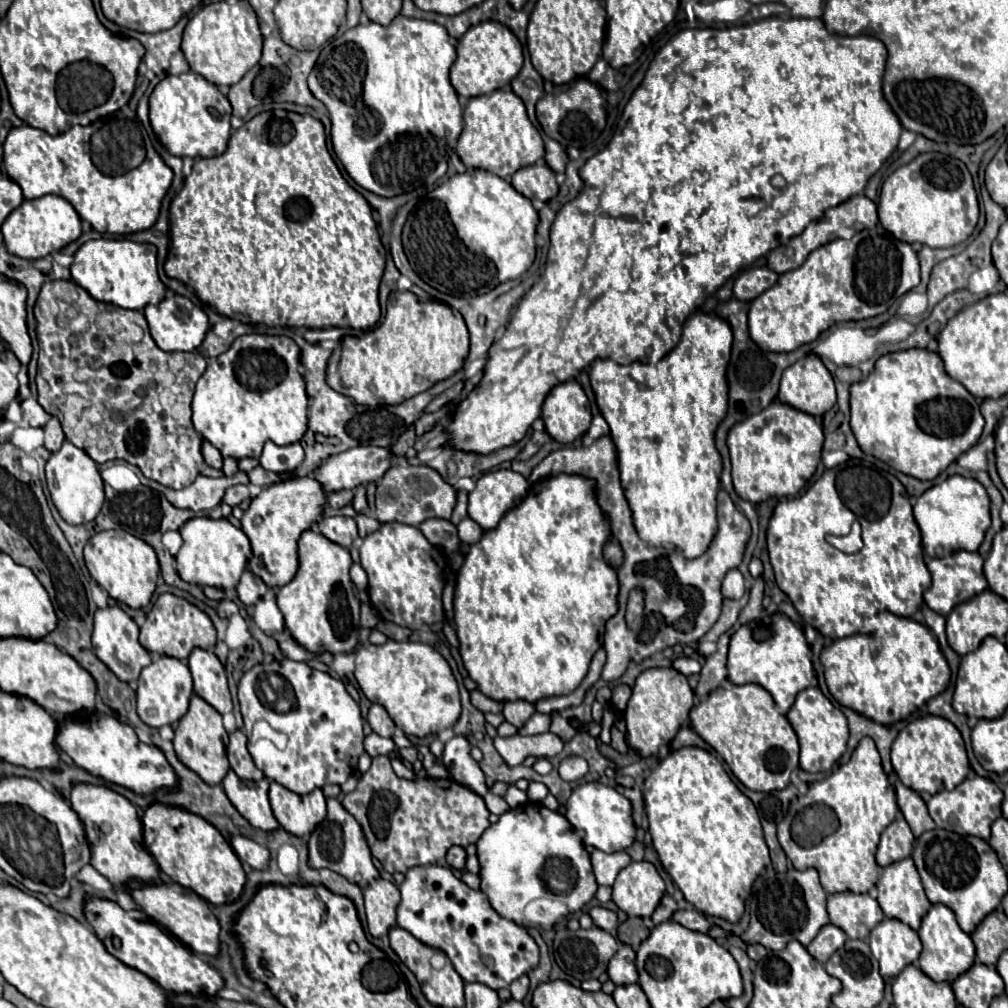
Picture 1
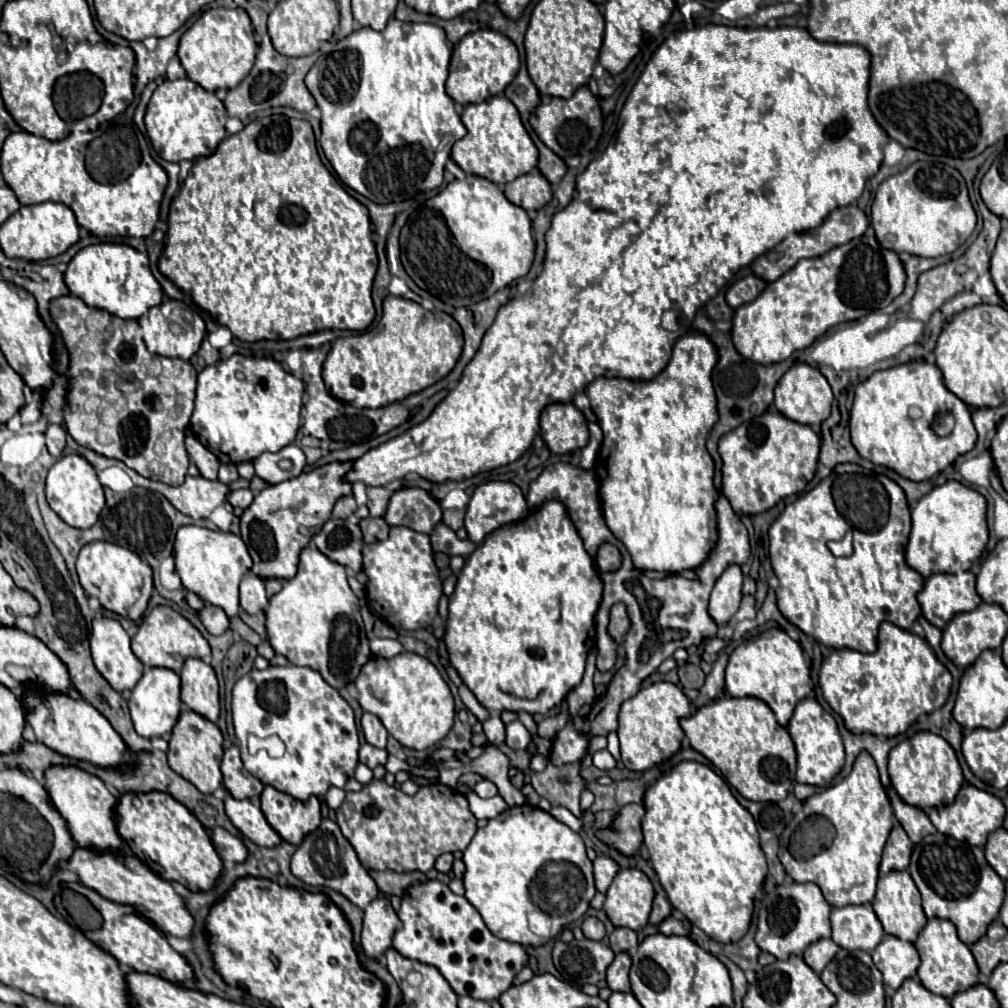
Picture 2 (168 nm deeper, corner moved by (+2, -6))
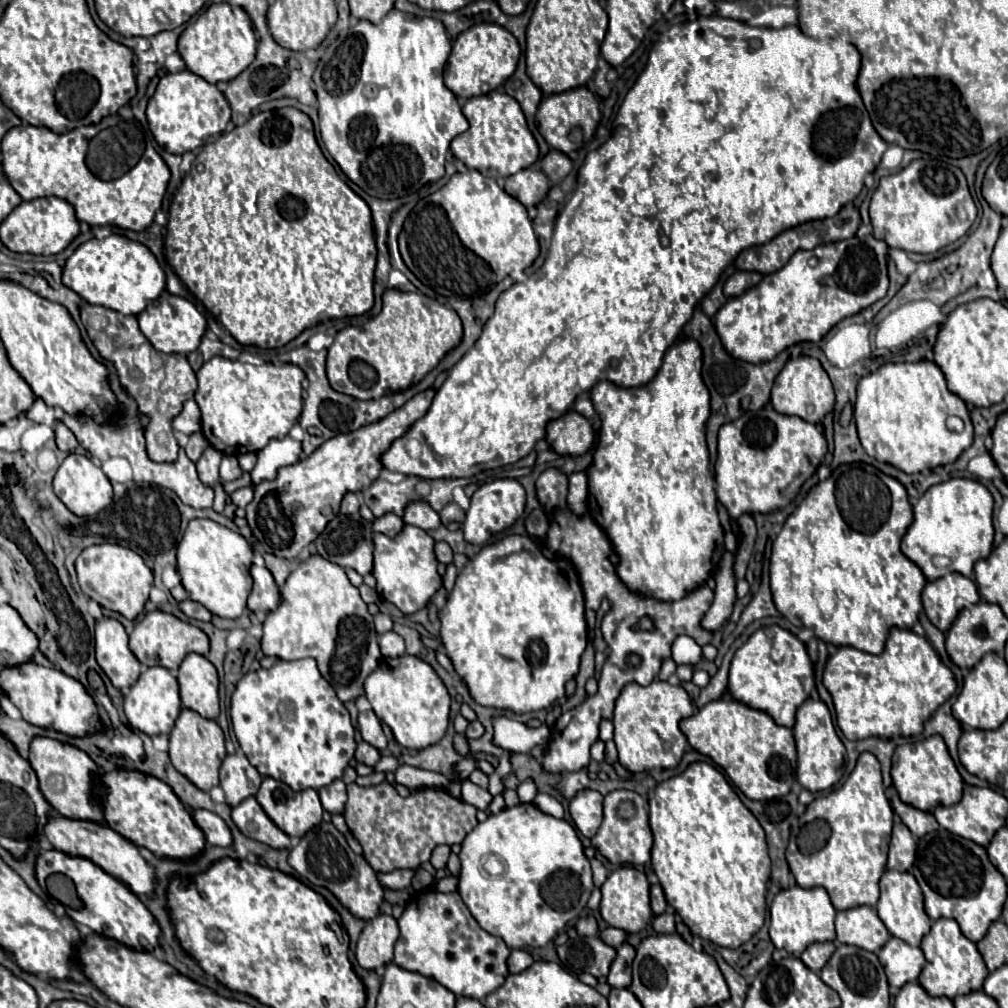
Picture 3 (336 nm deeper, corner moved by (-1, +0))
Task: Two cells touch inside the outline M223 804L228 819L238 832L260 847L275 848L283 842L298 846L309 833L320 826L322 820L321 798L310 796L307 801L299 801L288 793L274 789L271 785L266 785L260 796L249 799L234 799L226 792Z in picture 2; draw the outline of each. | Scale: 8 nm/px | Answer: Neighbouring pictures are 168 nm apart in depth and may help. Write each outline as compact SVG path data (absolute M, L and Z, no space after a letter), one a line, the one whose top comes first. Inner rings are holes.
M266 785L259 796L261 809L268 824L283 839L283 842L298 846L309 833L315 831L321 822L321 798L310 796L307 801L294 799L292 795L274 789L271 785Z
M226 792L223 804L228 819L243 837L260 847L275 848L283 844L283 839L264 817L259 796L239 800Z

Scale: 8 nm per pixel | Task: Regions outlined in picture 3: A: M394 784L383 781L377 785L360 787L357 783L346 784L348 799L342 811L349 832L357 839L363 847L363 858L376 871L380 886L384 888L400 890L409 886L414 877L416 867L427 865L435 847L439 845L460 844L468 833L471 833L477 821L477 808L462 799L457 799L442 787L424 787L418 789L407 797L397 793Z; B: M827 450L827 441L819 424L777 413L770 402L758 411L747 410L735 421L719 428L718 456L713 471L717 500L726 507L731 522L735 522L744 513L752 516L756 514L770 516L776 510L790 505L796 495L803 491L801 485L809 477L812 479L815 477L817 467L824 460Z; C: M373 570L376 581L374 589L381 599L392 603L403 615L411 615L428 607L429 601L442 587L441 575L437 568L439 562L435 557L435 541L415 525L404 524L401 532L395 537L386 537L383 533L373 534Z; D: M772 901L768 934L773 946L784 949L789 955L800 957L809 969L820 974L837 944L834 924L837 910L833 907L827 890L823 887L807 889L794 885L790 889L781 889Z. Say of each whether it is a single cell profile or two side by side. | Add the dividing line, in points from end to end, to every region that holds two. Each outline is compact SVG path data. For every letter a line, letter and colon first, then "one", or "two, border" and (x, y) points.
A: two, border (413, 870), (411, 868), (397, 868), (391, 872), (379, 872), (377, 874)
B: one
C: one
D: two, border (834, 941), (812, 942), (800, 956)

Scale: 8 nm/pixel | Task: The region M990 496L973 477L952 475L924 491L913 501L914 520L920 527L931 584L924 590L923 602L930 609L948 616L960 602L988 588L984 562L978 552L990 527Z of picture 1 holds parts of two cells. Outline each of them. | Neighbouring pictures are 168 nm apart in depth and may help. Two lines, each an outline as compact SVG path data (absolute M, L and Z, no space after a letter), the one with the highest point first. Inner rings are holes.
M952 475L924 491L913 501L914 520L920 527L926 557L936 558L958 549L978 552L990 527L990 496L973 477Z
M958 549L951 554L945 554L945 556L936 558L926 557L931 584L928 589L924 590L924 604L928 605L936 613L948 616L960 602L964 602L968 598L985 591L988 588L988 580L986 580L984 575L984 562L985 558L982 558L980 552L967 551L965 549Z

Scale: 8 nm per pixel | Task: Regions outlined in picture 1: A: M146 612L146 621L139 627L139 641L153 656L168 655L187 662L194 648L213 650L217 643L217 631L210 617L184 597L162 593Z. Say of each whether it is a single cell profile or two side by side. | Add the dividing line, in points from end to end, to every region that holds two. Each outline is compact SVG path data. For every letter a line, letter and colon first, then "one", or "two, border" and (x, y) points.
A: one

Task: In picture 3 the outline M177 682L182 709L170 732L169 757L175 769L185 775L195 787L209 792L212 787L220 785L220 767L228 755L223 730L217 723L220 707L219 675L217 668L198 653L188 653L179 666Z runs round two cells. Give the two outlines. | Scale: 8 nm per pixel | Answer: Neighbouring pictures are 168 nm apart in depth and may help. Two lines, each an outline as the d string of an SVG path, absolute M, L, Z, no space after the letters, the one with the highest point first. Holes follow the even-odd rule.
M188 653L175 674L182 706L216 720L220 714L220 681L217 668L207 656Z
M182 706L179 718L175 720L173 730L169 735L168 754L175 769L185 775L201 791L209 792L212 787L219 786L220 767L228 753L223 730L217 720L206 719L199 713L193 712L193 709Z

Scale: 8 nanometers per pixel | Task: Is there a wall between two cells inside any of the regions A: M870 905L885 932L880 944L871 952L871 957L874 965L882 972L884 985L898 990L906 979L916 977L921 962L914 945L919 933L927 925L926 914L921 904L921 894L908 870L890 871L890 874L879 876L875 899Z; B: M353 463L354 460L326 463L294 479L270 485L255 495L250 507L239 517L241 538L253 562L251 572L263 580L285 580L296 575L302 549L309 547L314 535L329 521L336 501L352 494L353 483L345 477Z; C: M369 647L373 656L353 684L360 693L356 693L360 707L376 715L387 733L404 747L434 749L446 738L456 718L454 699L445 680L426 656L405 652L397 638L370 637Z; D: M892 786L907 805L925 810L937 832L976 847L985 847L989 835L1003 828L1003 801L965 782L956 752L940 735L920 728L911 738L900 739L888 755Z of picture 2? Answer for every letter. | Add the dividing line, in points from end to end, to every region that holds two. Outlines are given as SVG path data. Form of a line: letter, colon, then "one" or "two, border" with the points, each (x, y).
A: two, border (885, 934), (893, 934), (901, 940), (913, 944)
B: one
C: two, border (403, 651), (389, 658), (373, 656)
D: two, border (964, 781), (949, 804), (939, 807), (926, 807), (924, 809)

